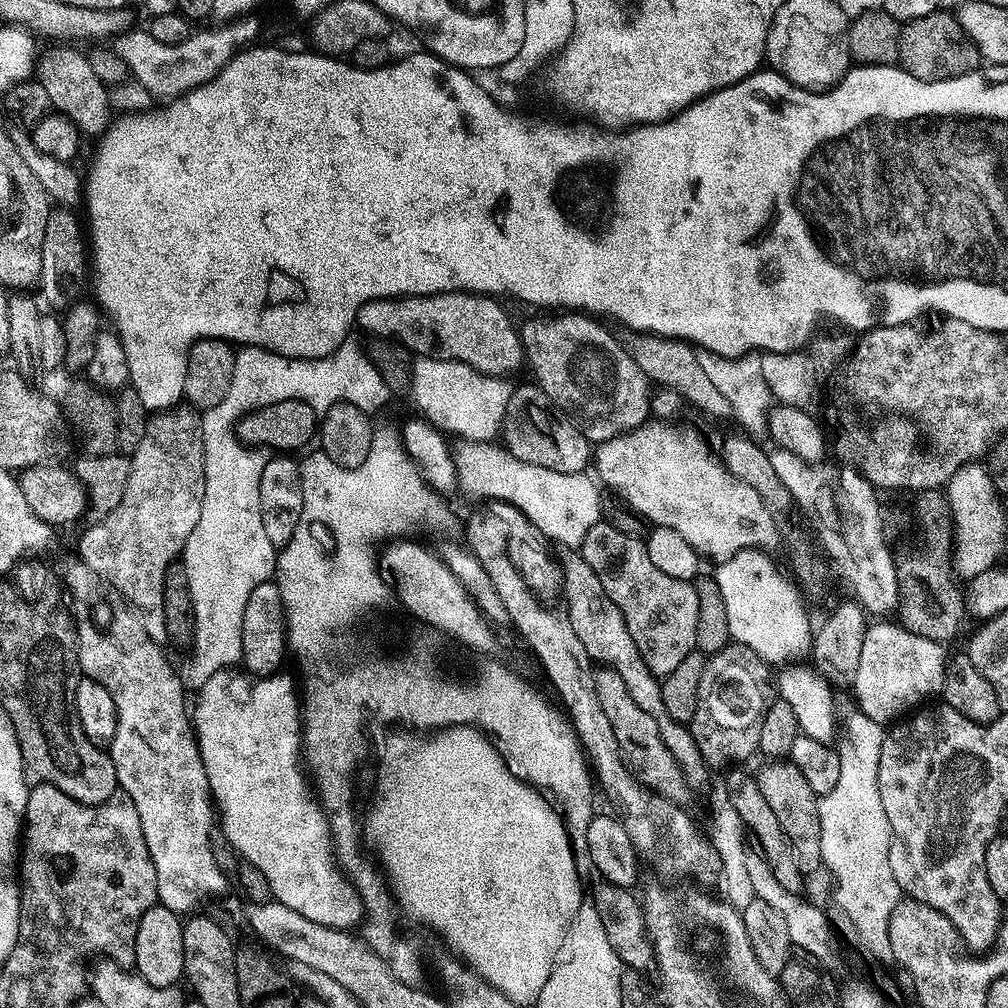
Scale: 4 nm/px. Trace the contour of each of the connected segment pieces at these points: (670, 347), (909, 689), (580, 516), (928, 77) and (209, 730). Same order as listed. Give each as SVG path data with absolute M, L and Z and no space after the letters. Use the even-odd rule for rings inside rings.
M636 334L631 337L630 351L638 362L638 366L648 375L649 381L661 389L673 392L681 401L689 400L696 408L701 408L708 416L732 416L732 407L714 382L702 370L702 365L696 357L697 349L693 345L675 339L671 336L653 336L651 334Z
M905 631L901 633L901 637L895 638L890 632L880 634L868 632L863 640L859 667L852 678L855 681L854 690L856 692L857 707L860 707L867 717L882 725L901 719L904 715L925 703L926 698L938 693L943 688L946 680L948 662L945 648L947 647L943 643Z
M464 440L457 444L460 445L455 445L454 448L455 473L458 476L466 474L466 480L470 478L470 482L472 482L470 484L472 486L471 495L479 498L482 494L490 494L490 501L506 500L516 504L518 510L528 516L530 521L537 527L541 537L548 540L549 538L557 540L557 545L565 548L579 549L580 543L586 538L586 534L590 534L590 526L601 523L601 489L591 475L588 477L588 474L584 472L555 473L549 481L549 488L544 490L542 494L538 494L536 492L538 478L532 476L532 480L522 480L518 476L520 474L520 460L511 456L507 448L499 443L482 440ZM492 472L502 472L506 484L504 486L484 484L486 476L492 478Z
M941 10L926 14L926 18L907 21L900 30L899 67L914 78L929 84L958 78L981 67L982 57L974 42L962 30L951 11Z
M225 670L215 672L199 689L200 696L194 700L194 711L190 719L194 725L196 733L196 745L200 747L202 754L202 766L206 770L208 779L208 789L212 792L215 811L218 813L219 827L224 829L226 838L236 849L237 853L247 863L258 866L262 874L266 874L266 882L270 882L272 891L272 900L282 906L290 906L290 910L298 910L302 918L310 918L310 922L318 922L327 928L338 928L341 930L352 930L352 927L359 925L364 918L364 904L360 900L354 886L346 886L341 883L340 877L332 873L331 864L328 862L328 839L327 832L324 829L324 823L320 819L319 813L315 812L307 799L307 793L310 790L309 783L306 781L305 773L302 771L302 754L298 751L296 744L296 715L294 701L294 690L297 685L282 675L258 676L245 674L240 670Z

